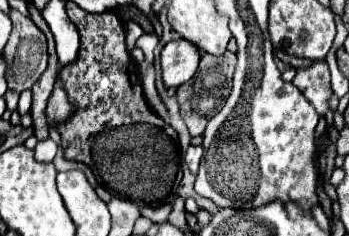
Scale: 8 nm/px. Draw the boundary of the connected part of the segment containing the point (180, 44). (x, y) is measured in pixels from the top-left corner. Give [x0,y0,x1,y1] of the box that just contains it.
[160,39,200,89]

